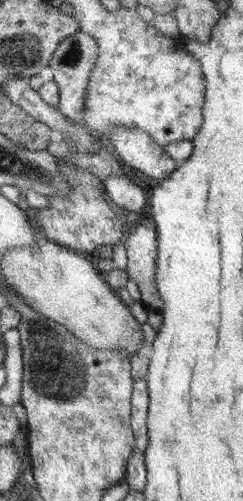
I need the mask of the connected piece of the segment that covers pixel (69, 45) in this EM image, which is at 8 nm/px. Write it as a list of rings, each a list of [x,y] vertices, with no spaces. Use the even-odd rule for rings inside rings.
[[[79,30],[68,38],[63,38],[52,56],[49,65],[53,71],[53,81],[59,88],[59,101],[56,107],[69,122],[86,125],[82,120],[82,114],[85,111],[85,96],[89,76],[93,66],[98,61],[98,49],[97,40]]]

